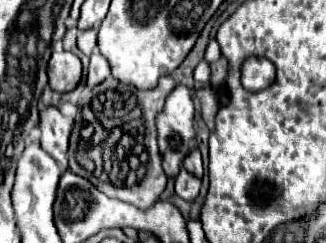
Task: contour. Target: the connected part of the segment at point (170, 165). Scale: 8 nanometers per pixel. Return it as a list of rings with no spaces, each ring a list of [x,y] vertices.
[[[177,85],[167,95],[167,101],[155,121],[163,169],[169,177],[175,177],[179,173],[183,157],[189,153],[191,143],[195,141],[191,91],[183,85]]]

